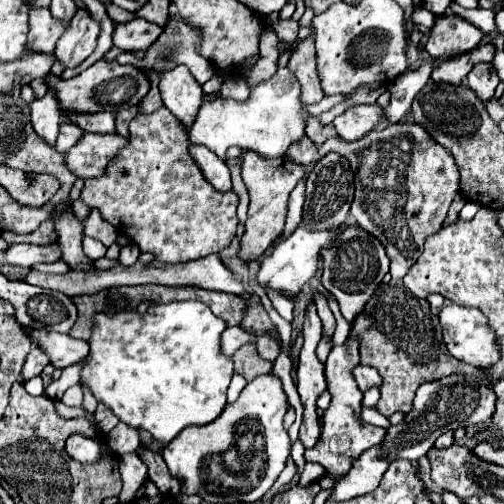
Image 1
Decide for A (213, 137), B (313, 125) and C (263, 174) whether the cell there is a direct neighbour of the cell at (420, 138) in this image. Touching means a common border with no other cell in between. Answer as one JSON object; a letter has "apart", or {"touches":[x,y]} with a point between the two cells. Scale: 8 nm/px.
{"A":{"touches":[292,144]},"B":{"touches":[316,142]},"C":{"touches":[294,161]}}

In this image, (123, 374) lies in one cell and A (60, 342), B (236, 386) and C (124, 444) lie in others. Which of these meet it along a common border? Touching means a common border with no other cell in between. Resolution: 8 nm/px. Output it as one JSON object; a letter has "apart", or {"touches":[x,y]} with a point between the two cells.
{"A":{"touches":[89,349]},"B":{"touches":[228,388]},"C":{"touches":[128,424]}}

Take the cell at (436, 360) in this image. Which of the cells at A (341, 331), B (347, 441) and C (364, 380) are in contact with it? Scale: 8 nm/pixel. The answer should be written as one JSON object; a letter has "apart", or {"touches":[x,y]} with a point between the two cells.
{"A":{"touches":[350,331]},"B":{"touches":[357,348]},"C":{"touches":[377,370]}}

